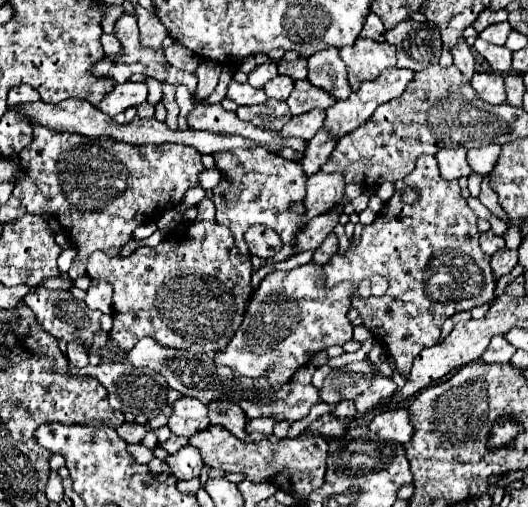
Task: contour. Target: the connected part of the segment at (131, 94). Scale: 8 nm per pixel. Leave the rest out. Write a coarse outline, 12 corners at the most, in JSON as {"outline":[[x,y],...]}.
{"outline":[[146,83],[116,85],[96,107],[110,117],[148,97]]}

